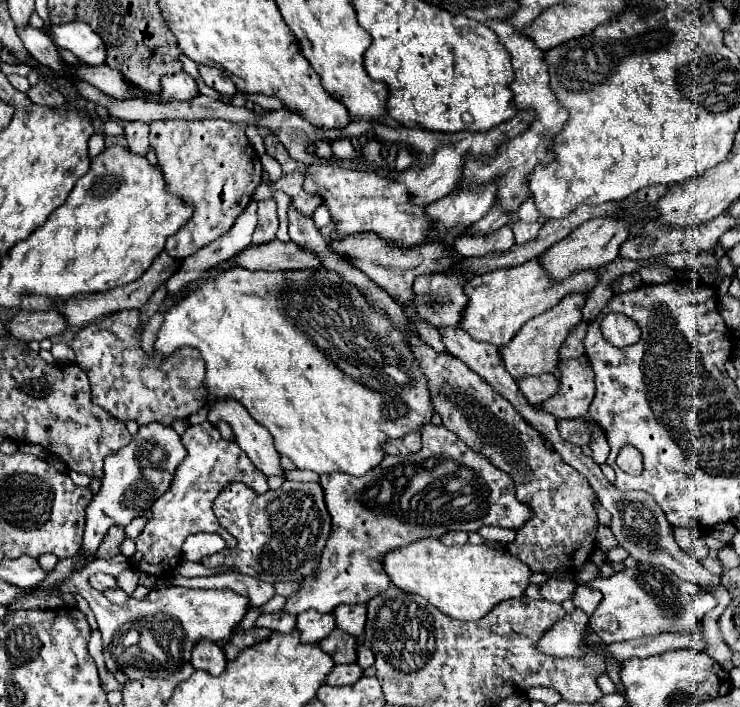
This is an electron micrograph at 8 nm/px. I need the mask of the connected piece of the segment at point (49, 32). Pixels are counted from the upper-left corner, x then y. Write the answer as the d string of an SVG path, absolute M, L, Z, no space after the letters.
M34 12L30 20L32 28L44 32L56 48L70 50L80 62L90 66L100 66L106 60L106 48L100 36L84 22L68 22L68 24L44 24L44 20Z

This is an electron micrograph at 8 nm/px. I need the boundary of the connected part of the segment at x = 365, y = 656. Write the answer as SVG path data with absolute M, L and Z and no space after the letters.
M358 644L358 646L356 646L356 652L358 652L358 660L356 660L356 662L358 662L362 668L374 664L374 656L372 656L372 652L370 652L364 644Z

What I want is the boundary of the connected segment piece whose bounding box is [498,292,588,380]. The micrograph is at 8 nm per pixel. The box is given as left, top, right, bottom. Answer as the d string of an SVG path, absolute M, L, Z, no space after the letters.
M572 292L572 294L564 296L564 300L560 300L560 304L556 304L554 308L528 320L516 332L516 336L504 348L498 350L504 368L510 372L510 376L514 380L522 380L524 376L540 376L544 372L558 374L558 350L564 344L564 340L568 338L568 330L572 330L582 320L582 308L586 304L586 296L588 296L588 292Z

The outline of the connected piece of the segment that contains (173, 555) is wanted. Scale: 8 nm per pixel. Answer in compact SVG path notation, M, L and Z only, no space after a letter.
M202 422L188 426L186 432L182 434L182 444L188 450L188 456L176 468L170 488L152 504L152 518L138 534L136 552L130 558L130 566L134 570L162 578L174 574L176 566L180 564L182 544L190 534L198 532L218 534L226 540L228 548L236 546L236 538L232 538L226 530L222 530L212 512L212 500L216 498L220 488L224 488L224 484L244 482L246 486L254 488L260 494L264 494L268 488L264 472L260 472L252 464L252 460L246 456L244 450L238 448L238 444L224 440L214 424Z

